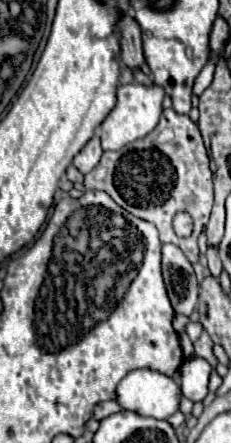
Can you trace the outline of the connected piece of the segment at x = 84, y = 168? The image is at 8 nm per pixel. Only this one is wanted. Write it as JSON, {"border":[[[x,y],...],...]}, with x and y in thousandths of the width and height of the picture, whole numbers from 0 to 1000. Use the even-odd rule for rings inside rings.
{"border":[[[407,307],[320,357],[320,375],[355,388],[381,393],[398,379],[416,379],[416,370],[442,357],[442,334],[433,334],[433,312]]]}

